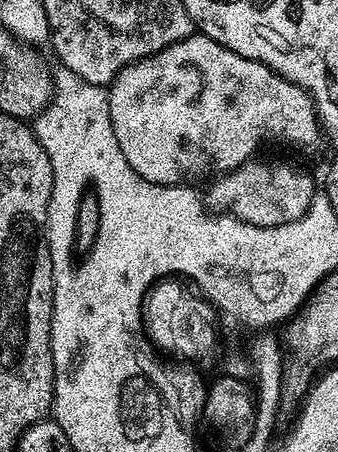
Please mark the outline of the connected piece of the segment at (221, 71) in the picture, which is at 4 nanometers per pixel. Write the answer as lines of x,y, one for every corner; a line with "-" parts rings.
193,34
187,36
185,40
174,42
166,46
161,52
155,52
153,56
148,56
144,60
134,62
126,66
112,80
107,89
108,105
110,106
110,122
114,126
114,138
118,138
118,147
122,149
122,155
126,162
141,176
146,178
146,182
155,184
166,184
169,186
180,186
185,183
184,176
208,176
216,173
232,172
239,164
244,164
247,160
253,159
256,152
263,144
293,144
296,148
308,148
311,144
316,144
322,140
322,125
320,117
316,115
316,104
312,100
312,95
299,88
294,82
290,82
286,77
273,72
268,64
263,64
261,60
251,60
242,58
234,54
226,46
214,42
210,37
203,34

